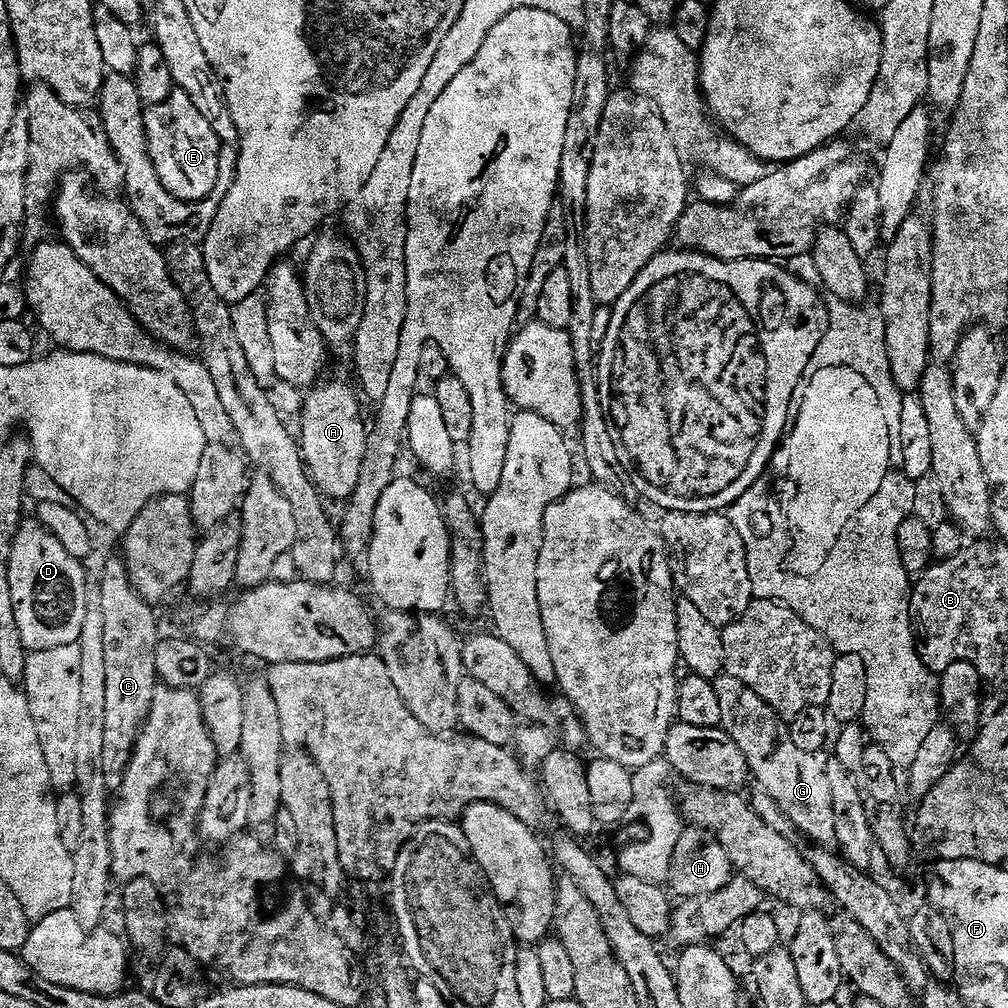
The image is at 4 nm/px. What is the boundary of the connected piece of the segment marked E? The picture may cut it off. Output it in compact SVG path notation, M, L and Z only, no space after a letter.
M175 90L164 102L147 105L144 113L146 122L146 142L150 150L150 158L154 162L154 170L158 170L158 178L174 198L194 202L195 200L205 200L217 191L220 184L220 151L222 145L218 134L214 134L214 129L210 127L210 122L195 107L194 102L184 92Z

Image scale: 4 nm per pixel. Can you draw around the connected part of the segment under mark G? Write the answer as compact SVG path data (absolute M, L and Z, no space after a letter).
M725 674L714 683L722 709L720 728L745 755L751 779L760 783L759 791L782 806L782 814L794 822L797 833L805 836L808 842L816 846L835 845L834 802L830 795L830 782L826 779L825 761L819 755L806 753L797 747L784 717L762 702L746 682L738 682L738 678Z

